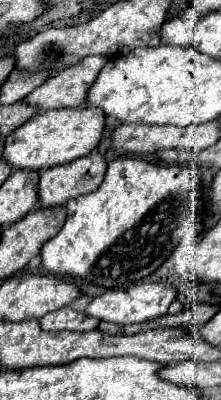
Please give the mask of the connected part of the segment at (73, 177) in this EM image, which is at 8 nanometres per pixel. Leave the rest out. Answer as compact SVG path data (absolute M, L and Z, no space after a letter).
M92 152L70 164L44 170L38 184L40 204L46 208L58 206L66 204L70 198L94 192L104 180L106 166L106 158L100 152Z

